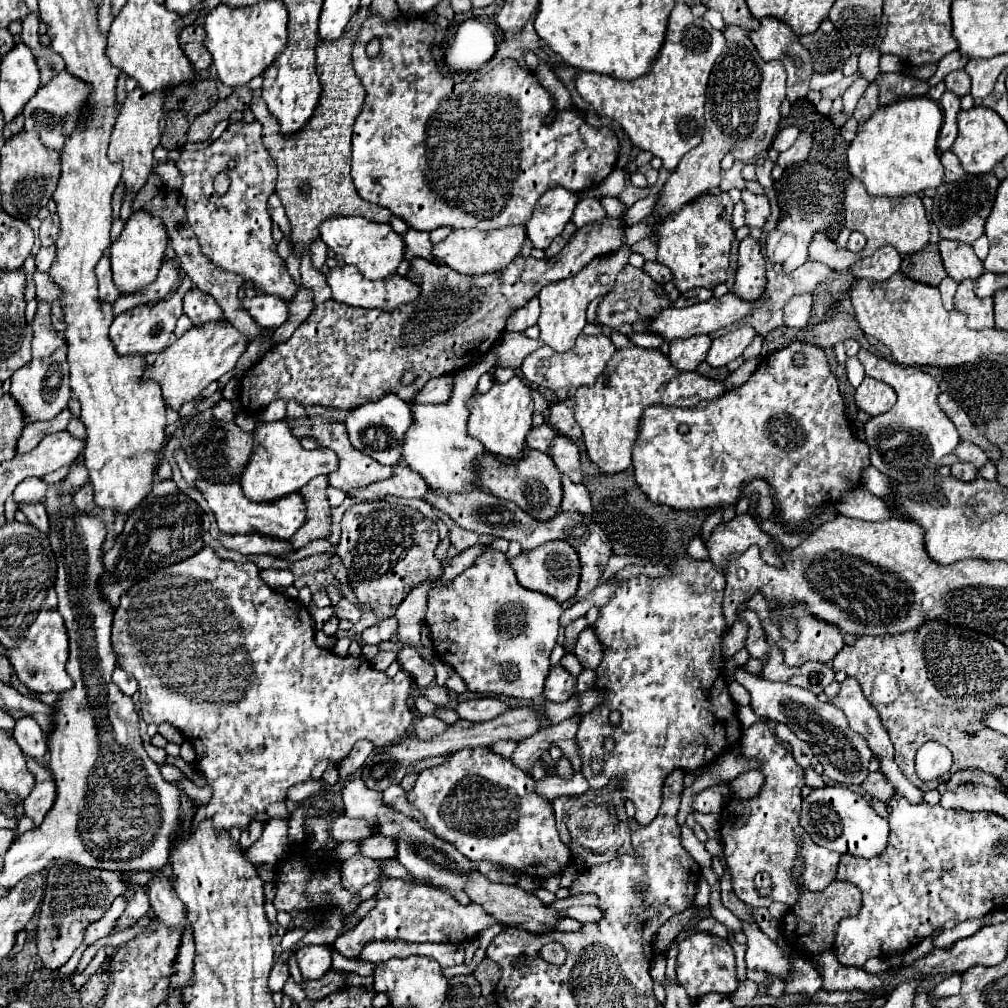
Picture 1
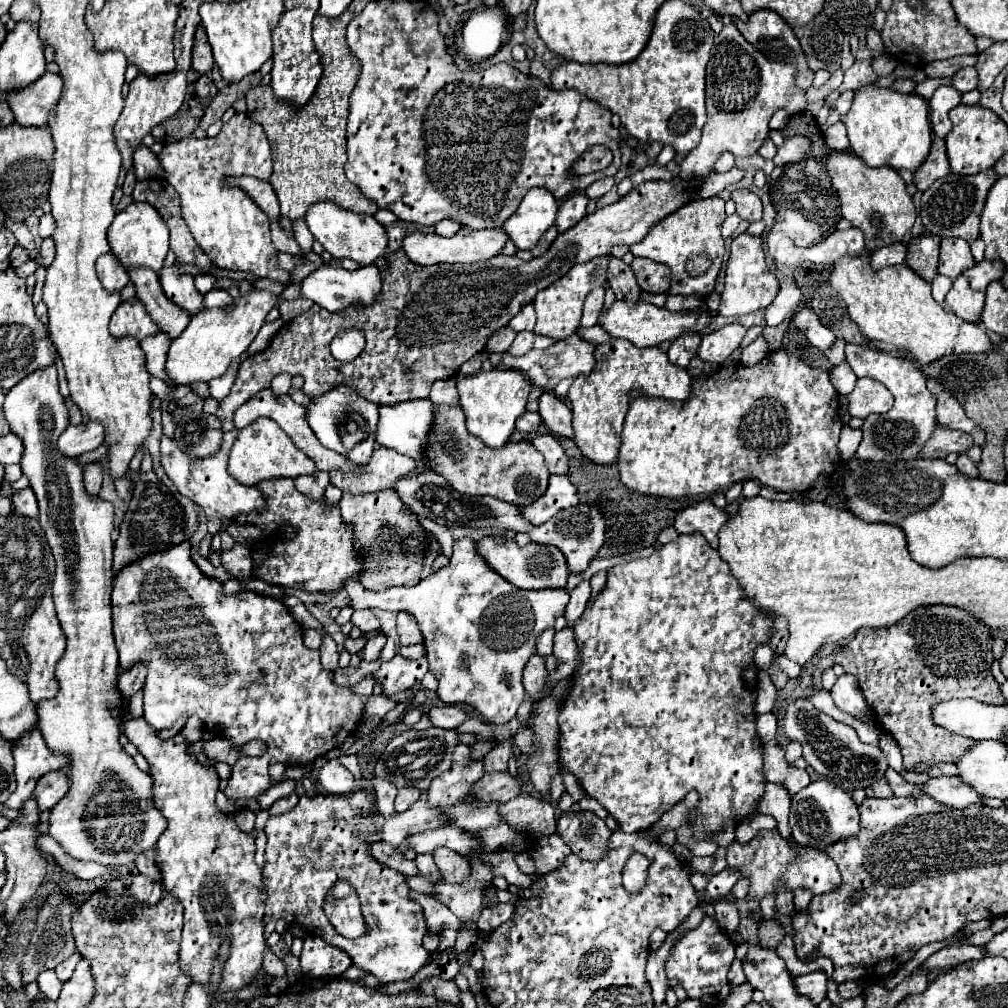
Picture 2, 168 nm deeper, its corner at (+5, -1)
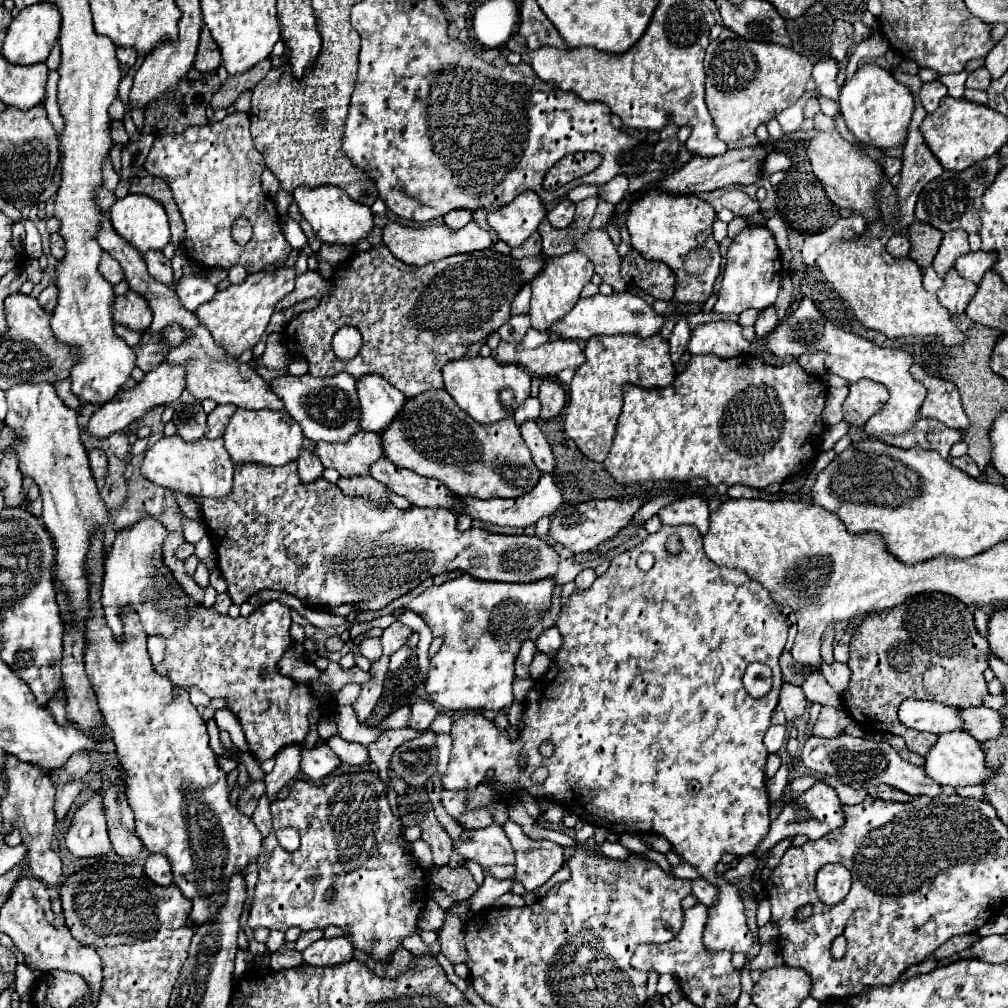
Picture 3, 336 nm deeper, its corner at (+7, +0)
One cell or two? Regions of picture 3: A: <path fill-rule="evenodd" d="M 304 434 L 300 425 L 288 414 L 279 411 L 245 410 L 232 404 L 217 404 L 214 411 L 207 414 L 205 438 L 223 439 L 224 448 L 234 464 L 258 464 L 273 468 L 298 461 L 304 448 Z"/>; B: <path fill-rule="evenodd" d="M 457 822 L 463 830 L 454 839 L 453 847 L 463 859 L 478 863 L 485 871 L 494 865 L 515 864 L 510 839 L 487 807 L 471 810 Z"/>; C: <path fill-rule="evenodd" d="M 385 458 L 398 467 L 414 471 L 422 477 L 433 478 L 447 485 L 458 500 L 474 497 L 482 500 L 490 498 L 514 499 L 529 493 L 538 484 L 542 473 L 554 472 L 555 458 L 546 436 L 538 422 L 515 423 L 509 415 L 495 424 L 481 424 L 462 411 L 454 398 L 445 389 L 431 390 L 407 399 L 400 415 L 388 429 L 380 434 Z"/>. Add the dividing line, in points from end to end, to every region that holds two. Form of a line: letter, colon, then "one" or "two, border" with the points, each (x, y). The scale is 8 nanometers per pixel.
A: two, border (237, 408), (229, 418), (221, 437)
B: two, border (497, 823), (479, 828), (463, 828)
C: two, border (519, 426), (519, 433), (529, 449), (531, 460), (542, 472)

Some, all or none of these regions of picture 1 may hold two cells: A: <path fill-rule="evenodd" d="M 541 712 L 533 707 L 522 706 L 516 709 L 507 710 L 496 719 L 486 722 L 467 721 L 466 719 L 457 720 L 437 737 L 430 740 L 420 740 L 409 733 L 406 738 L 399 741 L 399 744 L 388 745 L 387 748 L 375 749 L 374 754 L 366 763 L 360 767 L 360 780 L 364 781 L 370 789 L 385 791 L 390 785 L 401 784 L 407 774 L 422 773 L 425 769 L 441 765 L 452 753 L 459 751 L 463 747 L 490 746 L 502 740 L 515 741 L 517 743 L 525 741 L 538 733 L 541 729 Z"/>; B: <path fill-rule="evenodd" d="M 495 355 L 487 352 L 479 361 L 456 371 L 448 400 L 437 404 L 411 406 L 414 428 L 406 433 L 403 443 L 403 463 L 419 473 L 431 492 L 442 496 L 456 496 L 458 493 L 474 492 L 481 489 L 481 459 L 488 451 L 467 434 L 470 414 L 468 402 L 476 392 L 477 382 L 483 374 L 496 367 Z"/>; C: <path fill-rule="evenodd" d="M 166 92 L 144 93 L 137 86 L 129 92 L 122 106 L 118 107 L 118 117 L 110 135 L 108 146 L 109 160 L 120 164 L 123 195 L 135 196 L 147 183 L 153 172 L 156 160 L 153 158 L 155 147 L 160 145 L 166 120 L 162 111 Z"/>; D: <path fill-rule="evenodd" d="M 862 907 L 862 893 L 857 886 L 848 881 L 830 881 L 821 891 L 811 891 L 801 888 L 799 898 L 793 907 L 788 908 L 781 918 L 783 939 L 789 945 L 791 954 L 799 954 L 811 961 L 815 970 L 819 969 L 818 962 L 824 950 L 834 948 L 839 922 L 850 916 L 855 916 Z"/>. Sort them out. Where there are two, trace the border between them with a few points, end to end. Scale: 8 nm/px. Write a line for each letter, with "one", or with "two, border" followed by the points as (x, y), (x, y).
A: one
B: one
C: one
D: one

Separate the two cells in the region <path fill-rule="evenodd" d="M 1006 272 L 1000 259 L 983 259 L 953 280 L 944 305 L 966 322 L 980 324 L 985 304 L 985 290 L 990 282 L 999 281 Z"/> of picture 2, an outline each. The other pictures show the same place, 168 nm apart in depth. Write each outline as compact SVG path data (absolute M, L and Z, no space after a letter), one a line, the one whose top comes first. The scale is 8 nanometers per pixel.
M983 259L974 263L964 272L970 288L975 291L985 291L990 282L999 281L1006 272L1006 267L1000 259Z
M964 273L953 280L953 286L944 300L945 307L954 315L974 324L980 324L984 304L985 291L972 290Z

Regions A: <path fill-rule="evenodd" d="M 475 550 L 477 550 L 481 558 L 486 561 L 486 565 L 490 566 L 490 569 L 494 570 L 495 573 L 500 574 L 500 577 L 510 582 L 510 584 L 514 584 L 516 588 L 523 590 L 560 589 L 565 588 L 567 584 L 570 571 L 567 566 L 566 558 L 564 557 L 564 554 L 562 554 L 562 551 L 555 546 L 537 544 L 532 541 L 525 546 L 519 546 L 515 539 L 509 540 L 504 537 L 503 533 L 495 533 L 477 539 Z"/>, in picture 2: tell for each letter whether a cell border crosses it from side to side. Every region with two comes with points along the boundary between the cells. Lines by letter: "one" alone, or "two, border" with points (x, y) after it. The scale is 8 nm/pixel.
A: one

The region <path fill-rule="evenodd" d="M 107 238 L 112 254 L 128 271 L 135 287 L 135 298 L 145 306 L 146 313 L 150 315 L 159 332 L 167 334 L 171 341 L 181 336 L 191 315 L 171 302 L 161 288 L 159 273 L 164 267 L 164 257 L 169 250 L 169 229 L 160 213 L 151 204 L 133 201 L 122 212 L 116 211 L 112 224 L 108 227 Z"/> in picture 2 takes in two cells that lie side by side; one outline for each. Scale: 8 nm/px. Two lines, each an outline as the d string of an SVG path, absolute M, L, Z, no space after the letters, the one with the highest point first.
M133 201L127 208L116 211L112 224L108 227L107 238L112 254L122 266L147 267L160 273L169 250L169 229L160 213L146 202Z
M147 267L126 269L135 287L135 298L145 306L146 313L150 315L159 332L167 334L171 341L181 336L190 322L191 315L164 294L159 273Z

